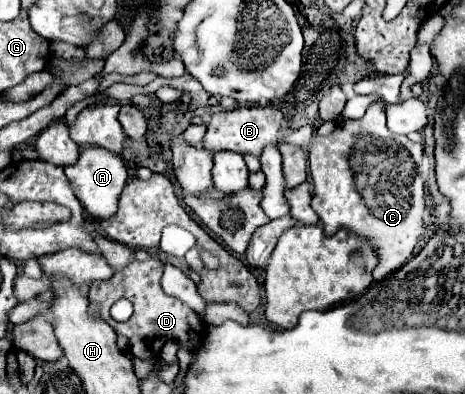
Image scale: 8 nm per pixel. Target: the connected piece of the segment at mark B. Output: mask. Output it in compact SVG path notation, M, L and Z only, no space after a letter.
M238 108L230 112L216 112L212 114L208 122L208 130L202 140L202 148L208 152L220 152L220 150L232 150L238 154L252 154L260 156L266 146L278 144L278 132L282 122L282 112L278 108Z

